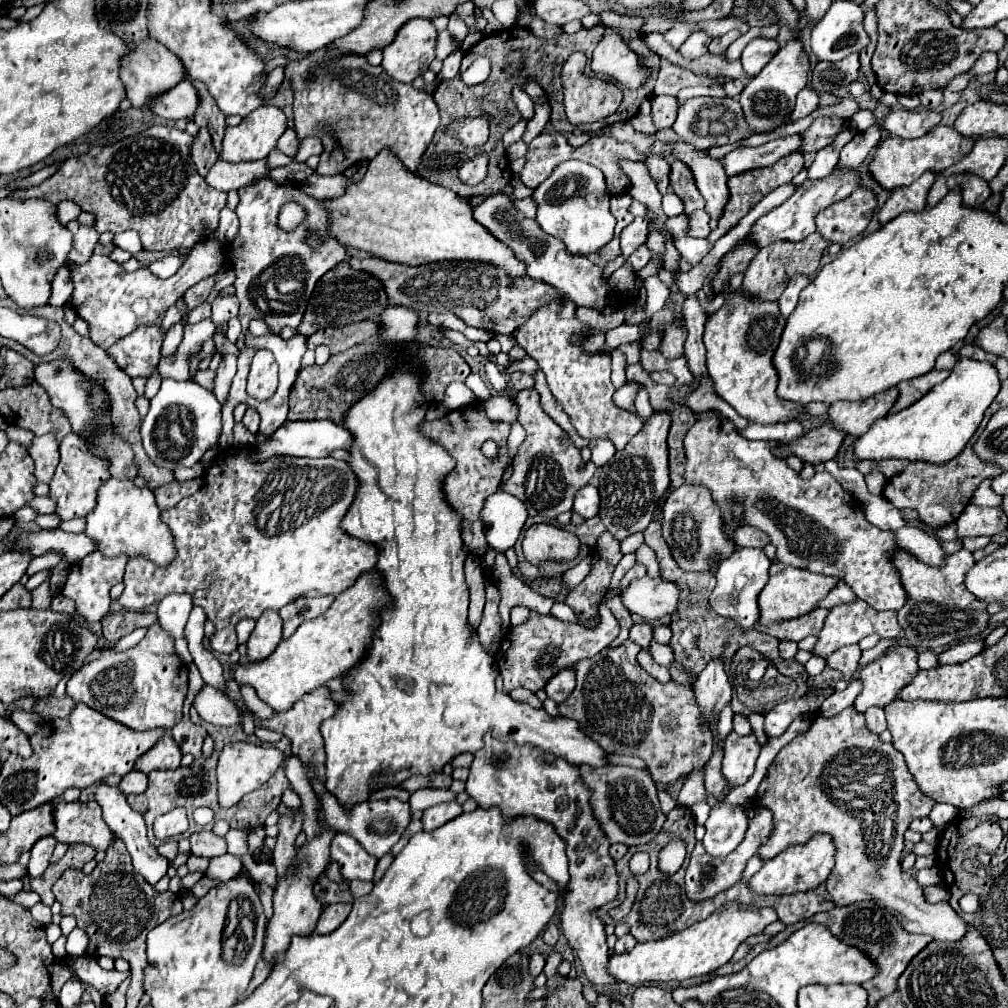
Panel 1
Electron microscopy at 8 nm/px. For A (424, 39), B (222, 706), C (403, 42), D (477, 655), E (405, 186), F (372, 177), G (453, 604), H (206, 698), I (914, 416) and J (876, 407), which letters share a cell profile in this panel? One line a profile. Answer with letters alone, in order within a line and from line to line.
A C
B H
D G
E F
I
J

